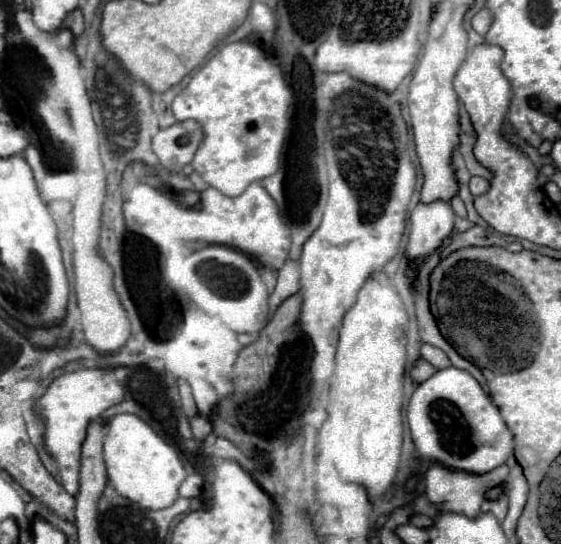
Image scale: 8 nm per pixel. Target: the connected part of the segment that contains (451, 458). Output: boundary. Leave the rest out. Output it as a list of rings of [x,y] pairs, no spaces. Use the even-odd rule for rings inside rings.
[[[457,367],[437,371],[415,389],[407,405],[407,421],[419,455],[455,469],[489,473],[513,453],[513,435],[499,409],[491,403],[479,381]]]

